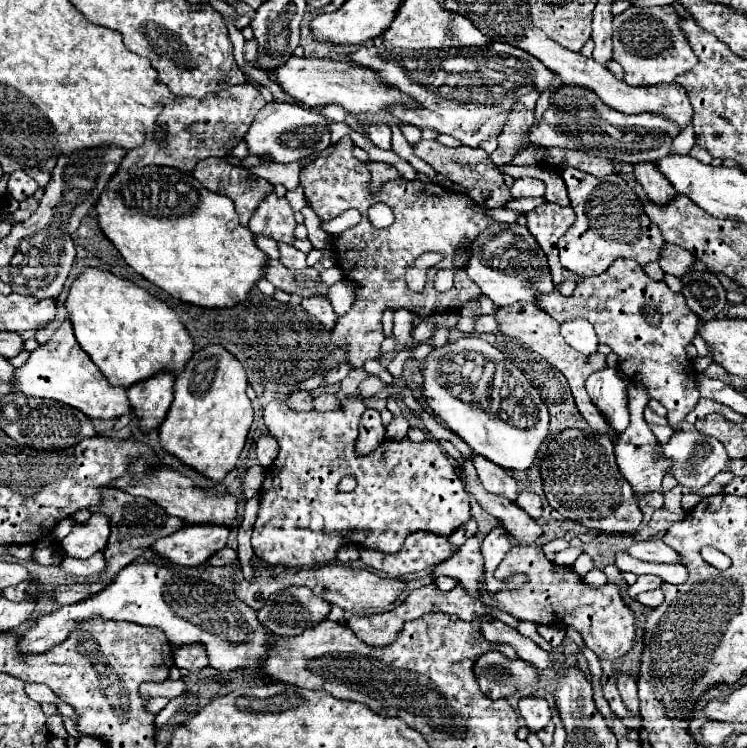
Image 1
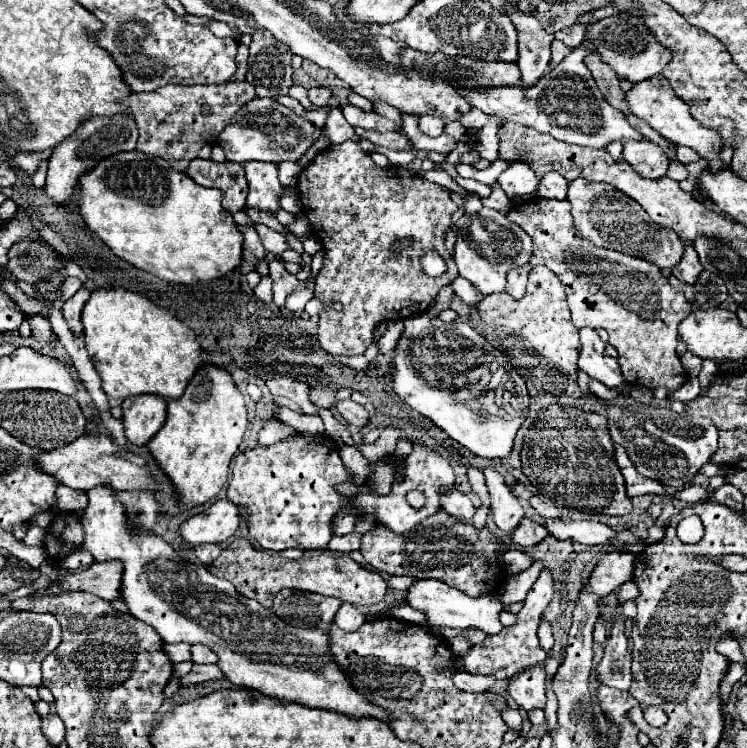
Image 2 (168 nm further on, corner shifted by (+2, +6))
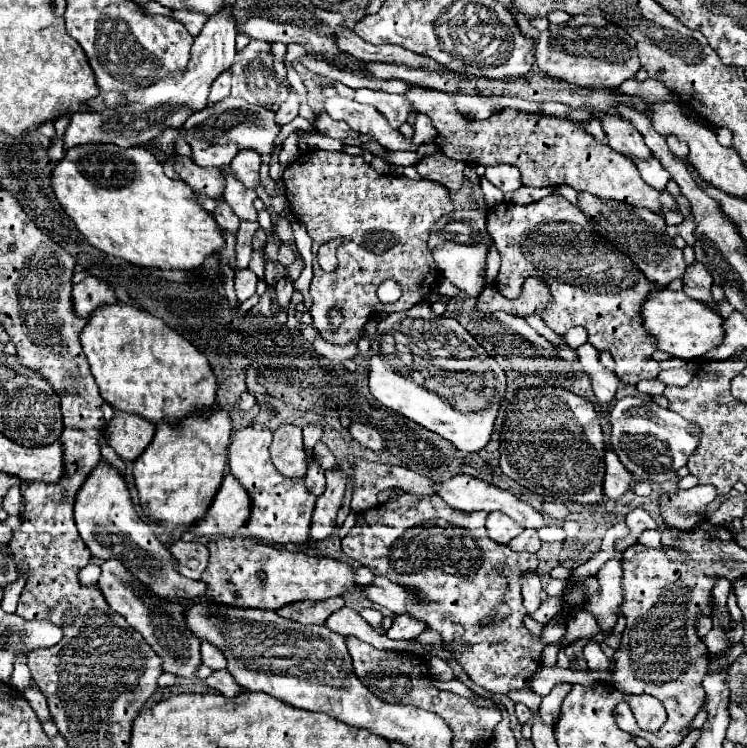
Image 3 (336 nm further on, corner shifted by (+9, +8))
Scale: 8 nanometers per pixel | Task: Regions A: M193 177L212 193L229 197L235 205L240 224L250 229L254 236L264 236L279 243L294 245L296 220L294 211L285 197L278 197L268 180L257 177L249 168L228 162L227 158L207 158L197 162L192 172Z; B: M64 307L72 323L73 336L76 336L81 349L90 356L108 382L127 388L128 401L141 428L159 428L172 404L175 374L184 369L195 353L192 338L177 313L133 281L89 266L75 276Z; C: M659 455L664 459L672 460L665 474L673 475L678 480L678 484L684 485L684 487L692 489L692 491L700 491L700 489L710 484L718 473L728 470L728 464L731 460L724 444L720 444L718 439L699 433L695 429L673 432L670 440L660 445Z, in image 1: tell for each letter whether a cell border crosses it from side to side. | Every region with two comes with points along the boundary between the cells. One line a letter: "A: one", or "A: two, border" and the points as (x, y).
A: two, border (272, 191), (251, 214), (247, 225)
B: two, border (174, 374), (168, 369), (162, 369), (146, 379), (133, 382), (127, 388)
C: one

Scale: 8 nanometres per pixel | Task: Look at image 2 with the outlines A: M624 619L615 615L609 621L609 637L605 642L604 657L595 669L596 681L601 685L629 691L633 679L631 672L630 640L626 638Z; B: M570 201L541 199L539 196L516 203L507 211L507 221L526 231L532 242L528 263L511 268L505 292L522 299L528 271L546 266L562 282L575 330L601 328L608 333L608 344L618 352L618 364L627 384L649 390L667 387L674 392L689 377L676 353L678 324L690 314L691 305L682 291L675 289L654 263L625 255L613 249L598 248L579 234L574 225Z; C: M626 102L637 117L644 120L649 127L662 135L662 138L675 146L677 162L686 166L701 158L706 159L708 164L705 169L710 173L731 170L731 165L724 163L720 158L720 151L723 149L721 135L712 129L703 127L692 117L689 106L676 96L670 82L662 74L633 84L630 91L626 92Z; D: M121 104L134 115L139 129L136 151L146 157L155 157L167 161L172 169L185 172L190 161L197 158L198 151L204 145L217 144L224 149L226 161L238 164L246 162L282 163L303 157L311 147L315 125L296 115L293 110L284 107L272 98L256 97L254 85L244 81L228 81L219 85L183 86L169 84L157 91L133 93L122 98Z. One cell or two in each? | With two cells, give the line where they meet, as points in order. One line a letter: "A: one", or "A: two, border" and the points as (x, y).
A: one
B: one
C: two, border (675, 146), (689, 146), (699, 157)
D: two, border (255, 97), (245, 102), (237, 110), (233, 118), (217, 135), (217, 143)

